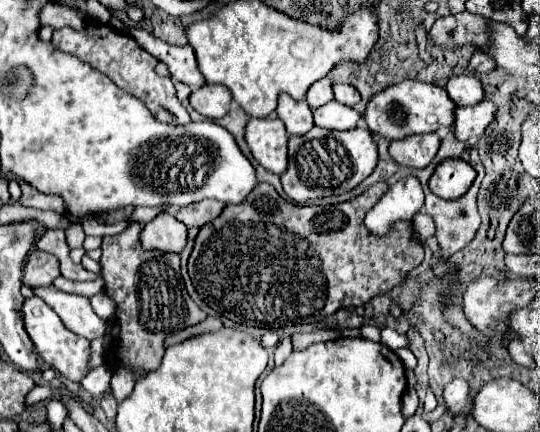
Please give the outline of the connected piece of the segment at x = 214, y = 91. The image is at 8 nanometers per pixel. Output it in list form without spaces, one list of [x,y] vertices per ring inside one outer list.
[[[204,84],[202,88],[190,94],[190,106],[202,114],[204,118],[218,120],[228,112],[230,106],[230,90],[220,84]]]

